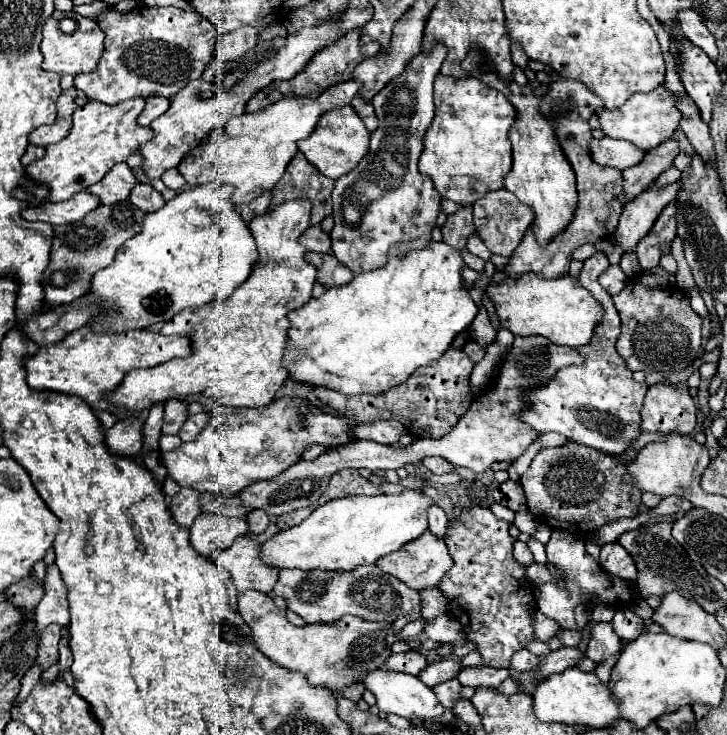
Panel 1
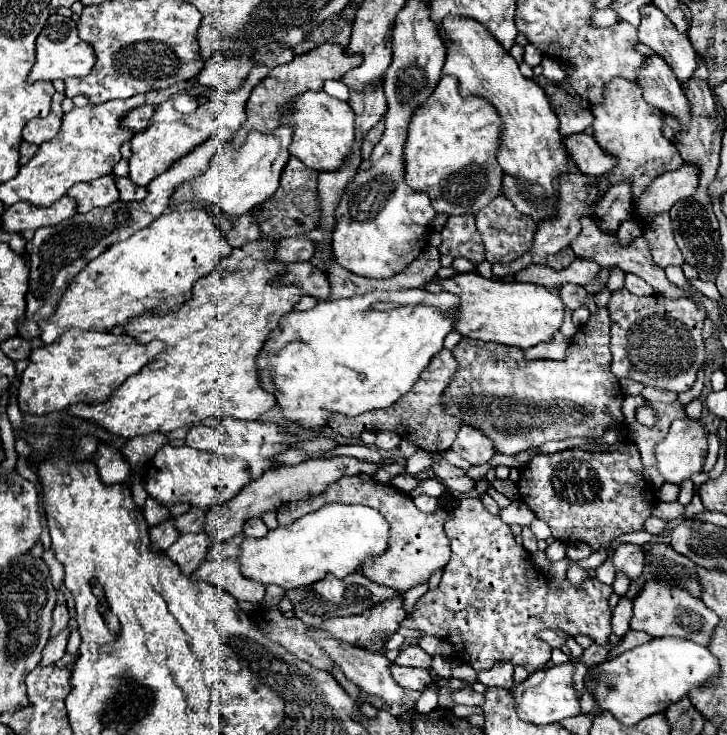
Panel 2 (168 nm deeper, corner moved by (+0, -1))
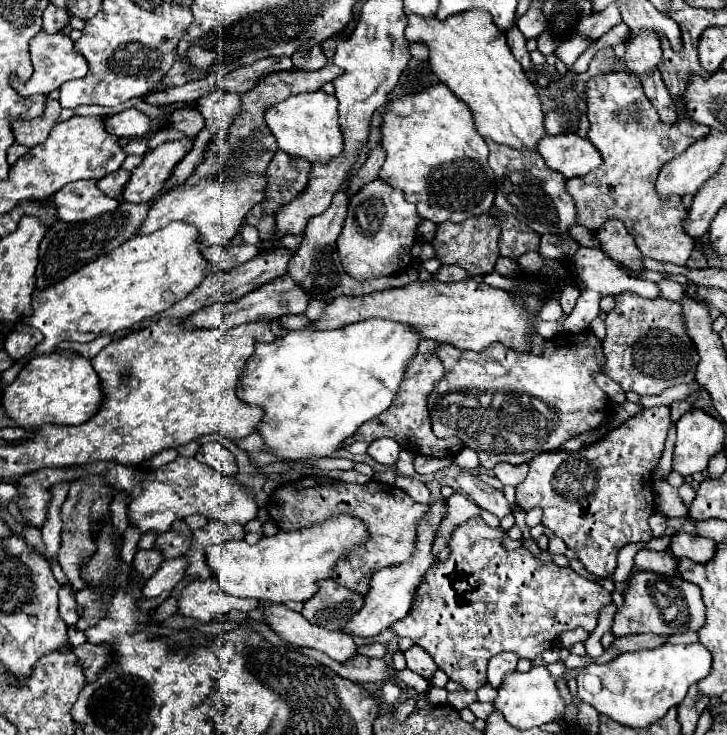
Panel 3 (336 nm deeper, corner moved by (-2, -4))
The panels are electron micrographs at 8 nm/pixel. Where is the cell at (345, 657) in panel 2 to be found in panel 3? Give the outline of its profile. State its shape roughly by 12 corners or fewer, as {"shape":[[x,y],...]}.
{"shape":[[284,604],[264,610],[266,624],[290,644],[340,664],[358,654],[350,634],[314,626]]}

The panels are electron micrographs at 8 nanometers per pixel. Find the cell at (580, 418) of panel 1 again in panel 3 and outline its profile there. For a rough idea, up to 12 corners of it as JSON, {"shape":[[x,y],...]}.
{"shape":[[592,330],[438,348],[428,400],[488,470],[598,428]]}

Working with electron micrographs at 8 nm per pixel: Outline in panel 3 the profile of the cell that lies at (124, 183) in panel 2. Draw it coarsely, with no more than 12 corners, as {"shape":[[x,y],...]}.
{"shape":[[116,170],[98,180],[98,188],[120,200],[130,172]]}

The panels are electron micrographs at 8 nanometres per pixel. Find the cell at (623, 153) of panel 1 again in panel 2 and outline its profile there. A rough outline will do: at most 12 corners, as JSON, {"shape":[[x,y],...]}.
{"shape":[[588,133],[564,137],[564,147],[584,175],[614,167]]}

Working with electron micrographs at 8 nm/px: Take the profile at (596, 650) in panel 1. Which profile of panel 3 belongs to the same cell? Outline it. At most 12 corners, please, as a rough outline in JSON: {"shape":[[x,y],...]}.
{"shape":[[456,526],[392,626],[466,690],[594,632],[598,582]]}

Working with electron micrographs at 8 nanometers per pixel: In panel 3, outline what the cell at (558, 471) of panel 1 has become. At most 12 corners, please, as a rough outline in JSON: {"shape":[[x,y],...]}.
{"shape":[[670,408],[534,456],[522,510],[606,578],[652,538]]}

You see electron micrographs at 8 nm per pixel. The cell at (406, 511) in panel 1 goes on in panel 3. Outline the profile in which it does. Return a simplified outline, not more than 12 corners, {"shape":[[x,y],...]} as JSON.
{"shape":[[342,512],[210,546],[226,594],[306,602],[368,540]]}

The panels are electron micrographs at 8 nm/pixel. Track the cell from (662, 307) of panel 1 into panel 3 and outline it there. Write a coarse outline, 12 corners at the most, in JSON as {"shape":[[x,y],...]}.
{"shape":[[618,294],[604,374],[626,392],[694,382],[682,306]]}

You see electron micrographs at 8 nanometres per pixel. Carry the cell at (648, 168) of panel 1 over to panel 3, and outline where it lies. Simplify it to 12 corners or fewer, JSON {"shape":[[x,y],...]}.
{"shape":[[620,220],[596,232],[602,250],[630,270],[642,270],[642,254]]}

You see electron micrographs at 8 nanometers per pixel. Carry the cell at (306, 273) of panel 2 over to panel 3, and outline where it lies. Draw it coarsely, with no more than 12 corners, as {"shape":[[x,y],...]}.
{"shape":[[290,276],[186,320],[228,330],[258,318],[302,314],[310,296]]}

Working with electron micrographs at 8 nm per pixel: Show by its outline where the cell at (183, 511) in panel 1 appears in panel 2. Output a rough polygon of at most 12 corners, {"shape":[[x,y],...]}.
{"shape":[[174,519],[150,529],[152,551],[164,553],[180,533]]}

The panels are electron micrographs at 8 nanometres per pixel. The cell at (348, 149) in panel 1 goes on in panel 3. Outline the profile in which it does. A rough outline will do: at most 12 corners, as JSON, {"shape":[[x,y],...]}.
{"shape":[[294,94],[266,110],[278,148],[310,164],[344,150],[338,100]]}

